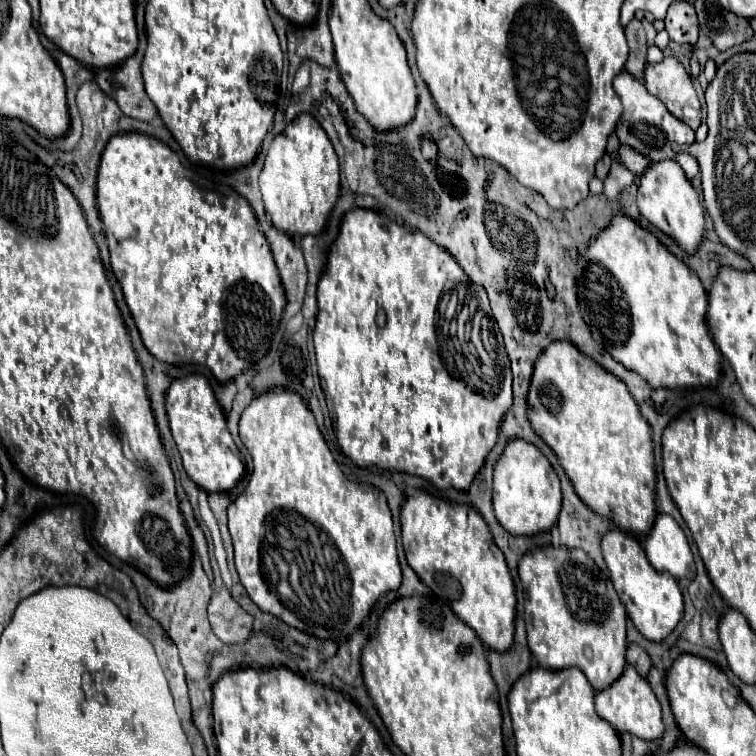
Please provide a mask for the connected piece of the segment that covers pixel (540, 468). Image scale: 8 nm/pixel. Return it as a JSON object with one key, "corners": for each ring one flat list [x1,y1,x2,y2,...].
{"corners":[[509,441,495,465,493,475,493,509,497,521,511,535,531,537,549,531,561,511,561,485,547,457,527,441]]}

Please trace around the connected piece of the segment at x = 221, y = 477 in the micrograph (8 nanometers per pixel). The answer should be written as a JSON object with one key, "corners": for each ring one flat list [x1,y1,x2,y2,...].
{"corners":[[189,375,179,381,173,381,167,393,165,409,169,415,173,441,183,461,183,469,191,477,191,481,195,481,197,487,205,489,207,493,231,491,241,479,245,465,227,429,225,413,217,403,207,379,203,375]]}

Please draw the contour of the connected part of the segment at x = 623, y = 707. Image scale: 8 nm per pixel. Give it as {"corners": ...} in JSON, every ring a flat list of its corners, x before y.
{"corners":[[631,665,625,667,623,675,619,677,619,681,615,681,615,685,611,685,605,691,595,693,595,711,601,719,609,721,621,733,631,733,645,741,663,737,665,725,661,719,661,705,659,705,655,693,651,691,647,679,643,679]]}

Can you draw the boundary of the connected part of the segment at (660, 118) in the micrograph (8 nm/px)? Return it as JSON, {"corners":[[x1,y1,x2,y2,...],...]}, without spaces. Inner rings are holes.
{"corners":[[621,73,617,79,615,79,615,91,623,103,623,115,619,119,619,125,617,125,617,137,621,141,621,145,629,145,641,153,645,153,647,157,651,157,653,161,663,161,663,159,671,159,675,163,681,165,681,169,685,171,687,179,693,179,699,171,699,165,695,161,693,155,689,153,675,153,673,145,691,145,695,143,695,131,687,125,683,125,679,119,675,119,667,107,657,99,653,97,645,85,641,81,637,81,635,77,631,77,629,73]]}

